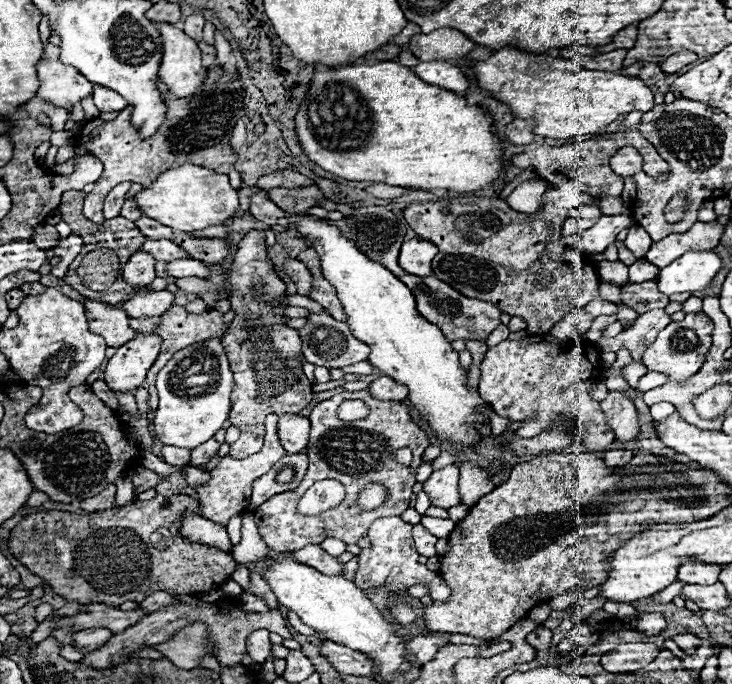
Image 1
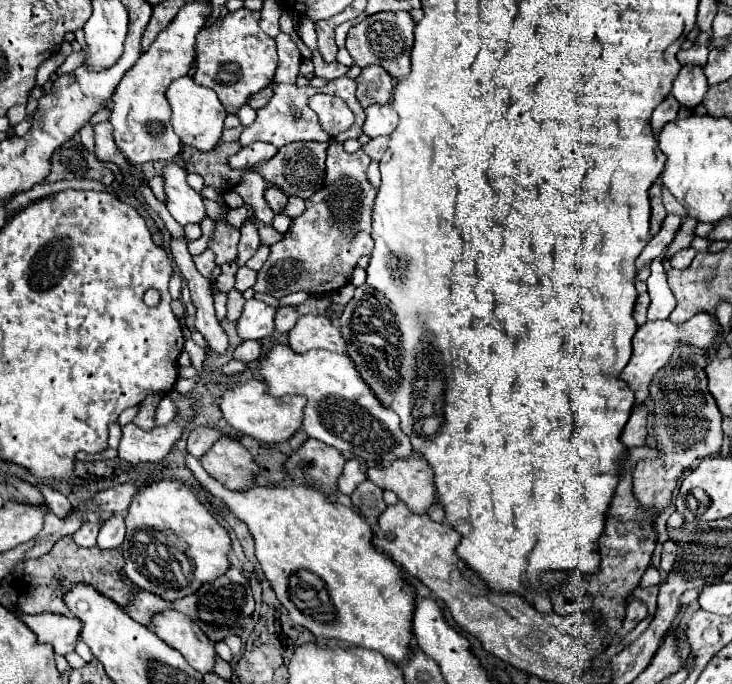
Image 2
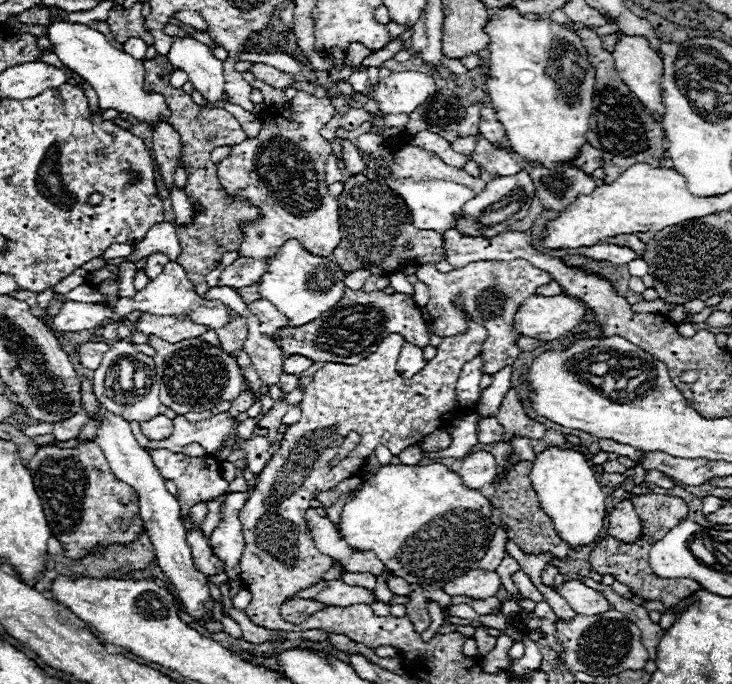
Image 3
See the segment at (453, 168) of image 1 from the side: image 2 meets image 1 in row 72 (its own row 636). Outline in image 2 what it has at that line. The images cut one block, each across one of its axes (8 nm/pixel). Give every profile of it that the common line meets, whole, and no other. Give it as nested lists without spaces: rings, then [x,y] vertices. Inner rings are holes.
[[[188,454],[188,468],[194,472],[196,480],[212,496],[220,498],[240,520],[244,520],[248,524],[250,534],[254,536],[254,542],[256,542],[256,558],[268,578],[276,598],[288,610],[294,624],[308,628],[316,636],[316,640],[320,640],[320,642],[348,642],[350,646],[380,650],[394,664],[400,664],[410,656],[412,638],[414,638],[412,614],[414,614],[416,592],[406,580],[402,582],[400,568],[394,564],[394,560],[372,544],[372,538],[374,538],[372,528],[368,526],[368,522],[360,514],[356,514],[348,506],[342,506],[338,502],[330,502],[330,498],[326,498],[322,492],[318,492],[310,486],[306,488],[304,484],[300,484],[300,486],[292,484],[286,488],[270,486],[270,488],[252,488],[246,492],[232,492],[232,490],[218,486],[218,482],[214,482],[214,478],[210,478],[206,474],[206,470],[202,468],[202,464],[196,458],[192,458],[190,454]],[[298,570],[310,570],[318,578],[324,580],[328,594],[332,598],[332,604],[336,608],[336,618],[332,622],[328,622],[328,624],[316,622],[312,616],[302,614],[303,611],[290,602],[288,578]]]

